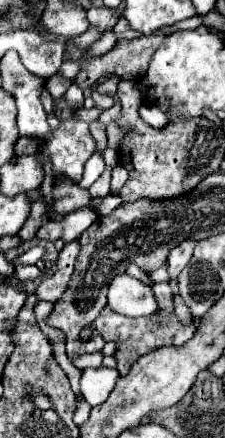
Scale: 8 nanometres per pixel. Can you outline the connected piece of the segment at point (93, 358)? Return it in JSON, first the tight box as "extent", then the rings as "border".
{"extent":[73,353,103,369],"border":[[[85,353],[85,355],[77,355],[73,359],[73,365],[77,369],[87,369],[87,367],[101,367],[103,355],[101,353]]]}

